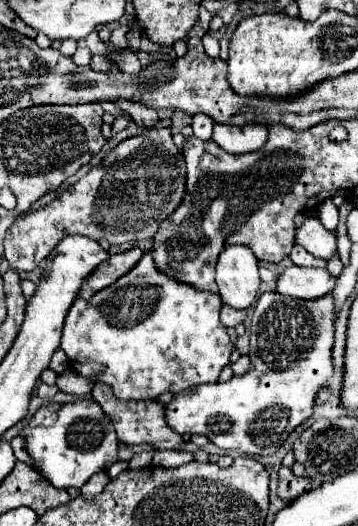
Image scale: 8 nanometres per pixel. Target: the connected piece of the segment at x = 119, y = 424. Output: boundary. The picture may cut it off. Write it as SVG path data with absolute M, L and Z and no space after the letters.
M95 383L93 387L93 399L103 407L103 411L111 417L117 437L123 445L127 447L143 447L149 445L151 449L159 449L159 451L185 451L187 443L183 441L183 437L179 433L173 433L173 429L169 429L167 421L165 421L165 405L161 405L155 399L149 401L119 401L117 397L113 397L113 389L109 389L109 385L105 383Z

